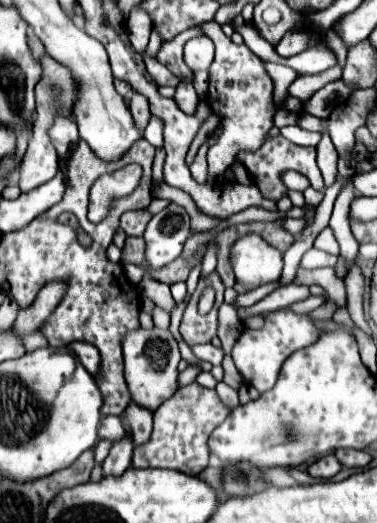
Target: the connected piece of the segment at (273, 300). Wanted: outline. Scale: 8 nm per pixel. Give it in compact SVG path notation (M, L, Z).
M289 284L285 288L279 288L275 292L271 292L267 298L263 298L261 302L253 304L253 306L237 306L237 316L239 320L243 322L245 318L249 316L257 316L257 314L263 314L263 312L275 312L275 310L281 310L293 302L299 302L299 300L305 300L309 298L311 292L307 286L303 284Z

